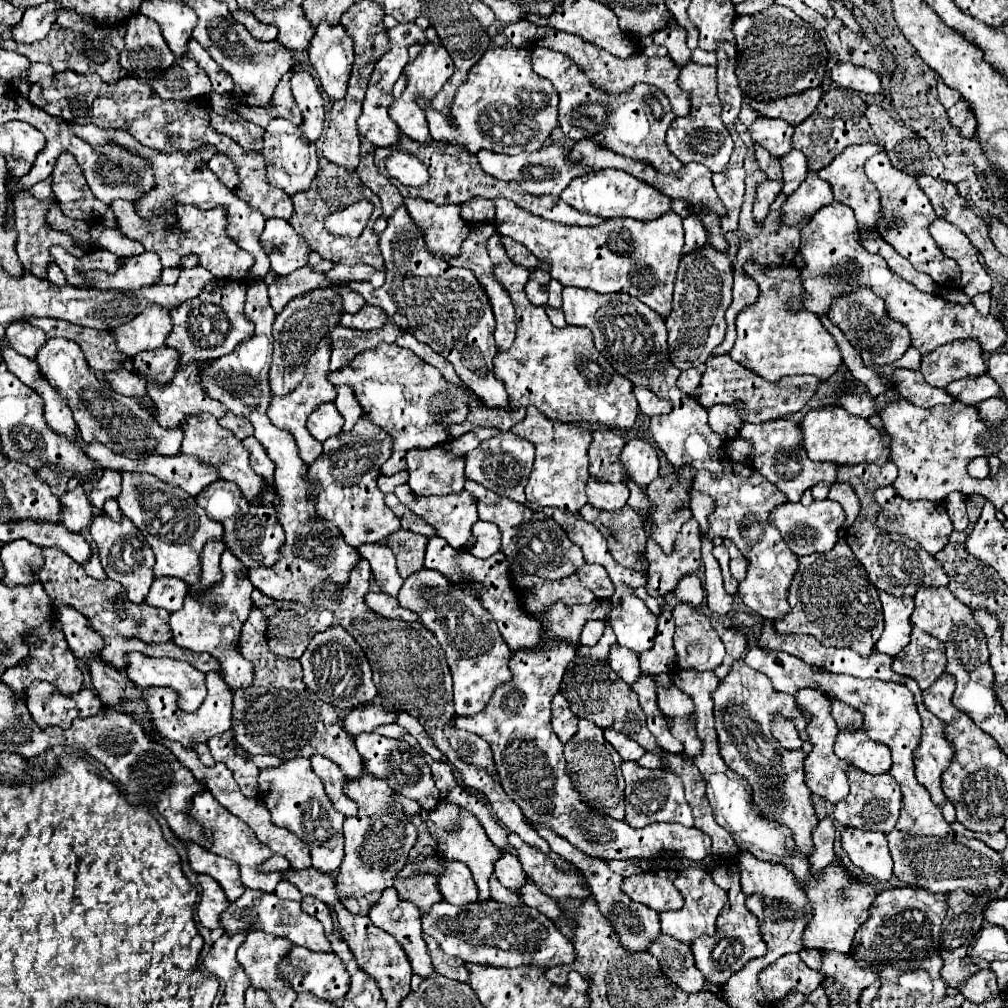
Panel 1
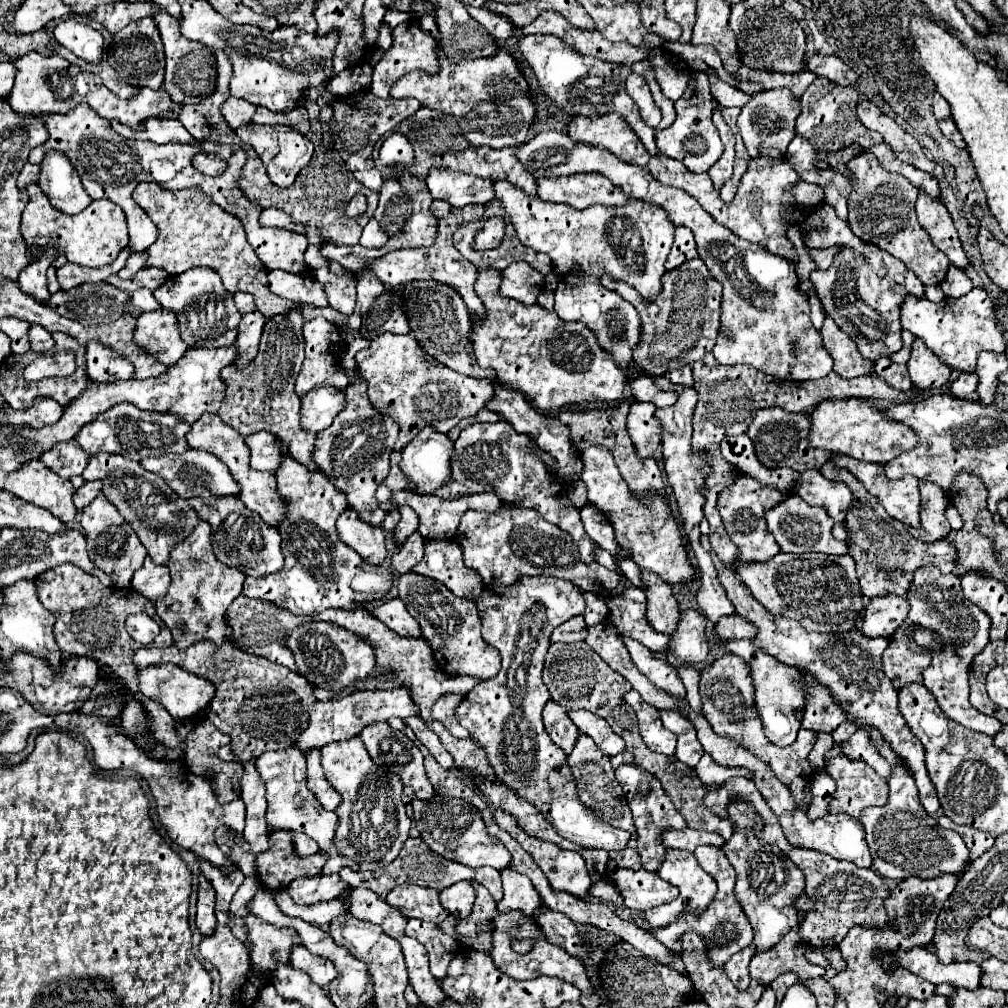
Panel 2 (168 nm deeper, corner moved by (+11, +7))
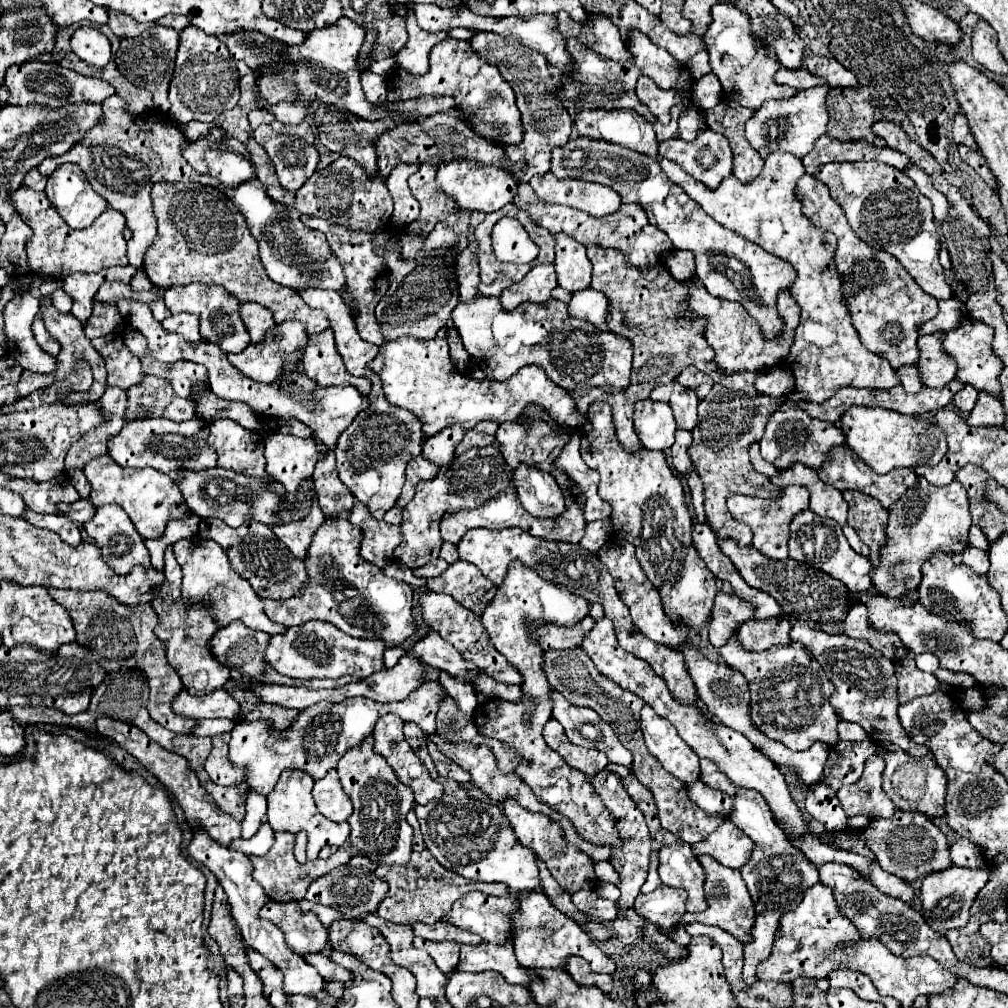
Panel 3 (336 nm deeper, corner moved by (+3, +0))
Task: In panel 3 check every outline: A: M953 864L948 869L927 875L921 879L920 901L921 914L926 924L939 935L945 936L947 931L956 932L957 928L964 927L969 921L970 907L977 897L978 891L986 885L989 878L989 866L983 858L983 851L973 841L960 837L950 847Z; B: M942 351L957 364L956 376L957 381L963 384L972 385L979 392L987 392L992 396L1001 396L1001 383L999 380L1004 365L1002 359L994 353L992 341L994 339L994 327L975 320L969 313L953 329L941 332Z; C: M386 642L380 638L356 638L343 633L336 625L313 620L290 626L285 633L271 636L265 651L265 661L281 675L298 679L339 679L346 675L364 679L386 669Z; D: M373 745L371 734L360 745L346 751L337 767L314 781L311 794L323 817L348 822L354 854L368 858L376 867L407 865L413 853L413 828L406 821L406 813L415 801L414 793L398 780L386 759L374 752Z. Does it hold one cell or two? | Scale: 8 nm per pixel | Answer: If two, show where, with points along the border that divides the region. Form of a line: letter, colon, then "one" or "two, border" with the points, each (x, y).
A: two, border (953, 864), (972, 868), (988, 868)
B: one
C: one
D: two, border (335, 767), (341, 787), (352, 806), (352, 812), (347, 817), (347, 820)

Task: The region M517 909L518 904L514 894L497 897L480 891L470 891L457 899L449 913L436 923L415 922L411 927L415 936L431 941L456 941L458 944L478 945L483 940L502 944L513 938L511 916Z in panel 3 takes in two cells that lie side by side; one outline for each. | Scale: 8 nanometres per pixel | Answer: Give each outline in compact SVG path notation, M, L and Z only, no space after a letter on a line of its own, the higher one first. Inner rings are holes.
M470 891L453 903L449 913L445 914L443 919L462 930L479 935L483 941L502 944L513 938L511 916L517 909L518 904L514 894L497 897L480 891Z
M443 918L432 924L415 922L411 927L415 936L431 941L456 941L458 944L478 945L483 940L479 935L462 930Z

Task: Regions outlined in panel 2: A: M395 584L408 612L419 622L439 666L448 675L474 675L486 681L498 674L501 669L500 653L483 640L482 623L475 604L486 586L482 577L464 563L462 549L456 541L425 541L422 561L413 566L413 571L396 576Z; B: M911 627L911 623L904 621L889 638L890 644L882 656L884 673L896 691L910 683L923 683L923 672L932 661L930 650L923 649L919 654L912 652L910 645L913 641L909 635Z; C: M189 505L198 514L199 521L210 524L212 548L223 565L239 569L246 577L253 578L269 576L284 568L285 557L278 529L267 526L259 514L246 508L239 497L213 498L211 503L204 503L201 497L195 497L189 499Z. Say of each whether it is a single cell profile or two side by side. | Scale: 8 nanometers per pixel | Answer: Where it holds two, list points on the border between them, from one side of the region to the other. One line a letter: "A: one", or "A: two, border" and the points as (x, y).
A: two, border (413, 572), (432, 577), (446, 585), (456, 595), (474, 601)
B: one
C: one

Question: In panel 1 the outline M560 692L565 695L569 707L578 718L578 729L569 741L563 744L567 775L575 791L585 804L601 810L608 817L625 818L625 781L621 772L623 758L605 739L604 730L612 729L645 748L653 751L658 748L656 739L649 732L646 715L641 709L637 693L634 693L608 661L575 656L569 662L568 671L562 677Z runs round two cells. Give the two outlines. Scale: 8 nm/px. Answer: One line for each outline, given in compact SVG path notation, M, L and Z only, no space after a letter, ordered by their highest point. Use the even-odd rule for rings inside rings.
M575 656L562 677L560 692L565 695L565 700L577 718L593 721L604 730L612 729L622 733L637 741L646 751L658 748L655 737L647 728L646 715L641 709L637 693L611 669L608 661Z
M578 718L578 729L569 741L563 744L567 775L575 791L581 795L585 804L601 810L608 817L625 818L625 781L621 772L623 758L605 739L604 729L593 721Z

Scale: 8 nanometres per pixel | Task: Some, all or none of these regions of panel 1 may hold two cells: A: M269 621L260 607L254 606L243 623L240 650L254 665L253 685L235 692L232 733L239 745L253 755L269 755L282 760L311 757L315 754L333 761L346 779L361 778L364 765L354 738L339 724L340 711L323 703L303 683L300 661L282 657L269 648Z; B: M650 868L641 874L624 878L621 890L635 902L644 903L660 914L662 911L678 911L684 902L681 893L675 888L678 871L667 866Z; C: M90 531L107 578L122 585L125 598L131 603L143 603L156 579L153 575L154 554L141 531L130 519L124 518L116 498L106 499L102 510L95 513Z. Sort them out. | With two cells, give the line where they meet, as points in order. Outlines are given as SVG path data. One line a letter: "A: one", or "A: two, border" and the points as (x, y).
A: one
B: one
C: two, border (100, 512), (112, 520), (119, 521), (124, 519)

